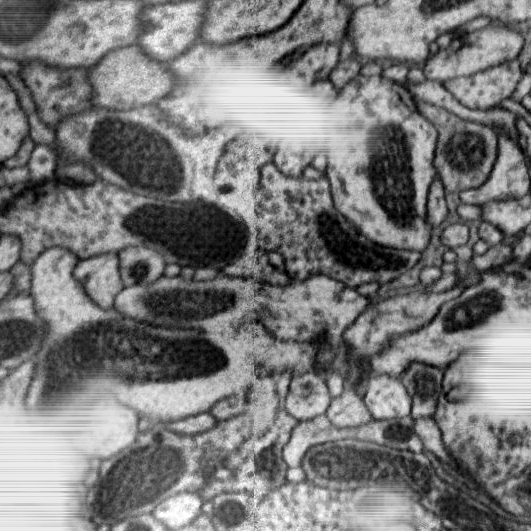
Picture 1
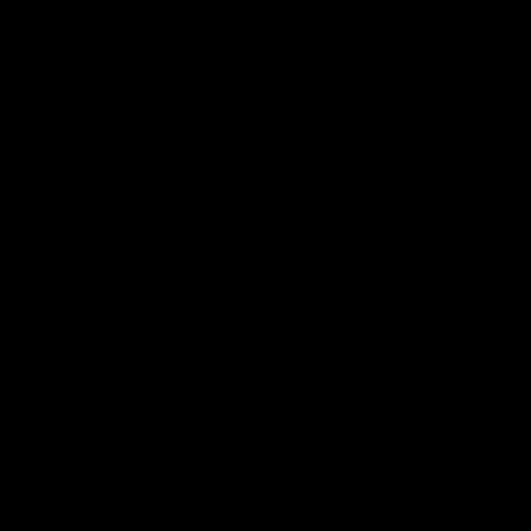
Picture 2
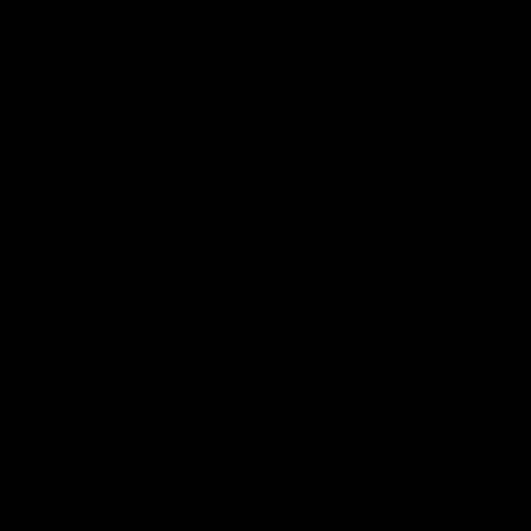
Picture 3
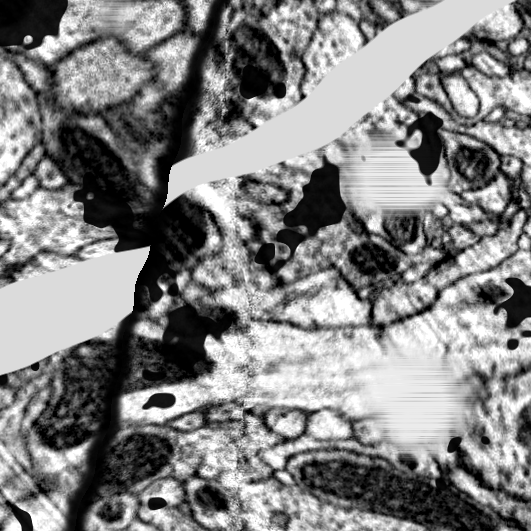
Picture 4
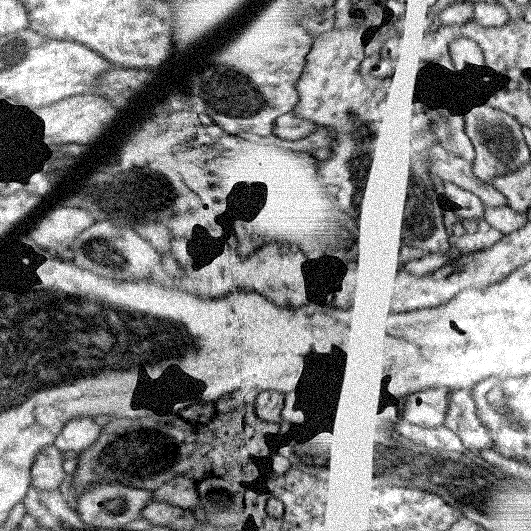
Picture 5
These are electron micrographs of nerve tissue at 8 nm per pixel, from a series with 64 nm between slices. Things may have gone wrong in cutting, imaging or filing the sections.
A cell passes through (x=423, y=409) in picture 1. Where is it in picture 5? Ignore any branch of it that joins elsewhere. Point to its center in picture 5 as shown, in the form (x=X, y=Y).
(x=464, y=420)

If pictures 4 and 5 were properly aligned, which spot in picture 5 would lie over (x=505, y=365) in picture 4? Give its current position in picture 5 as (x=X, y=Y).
(x=524, y=365)

